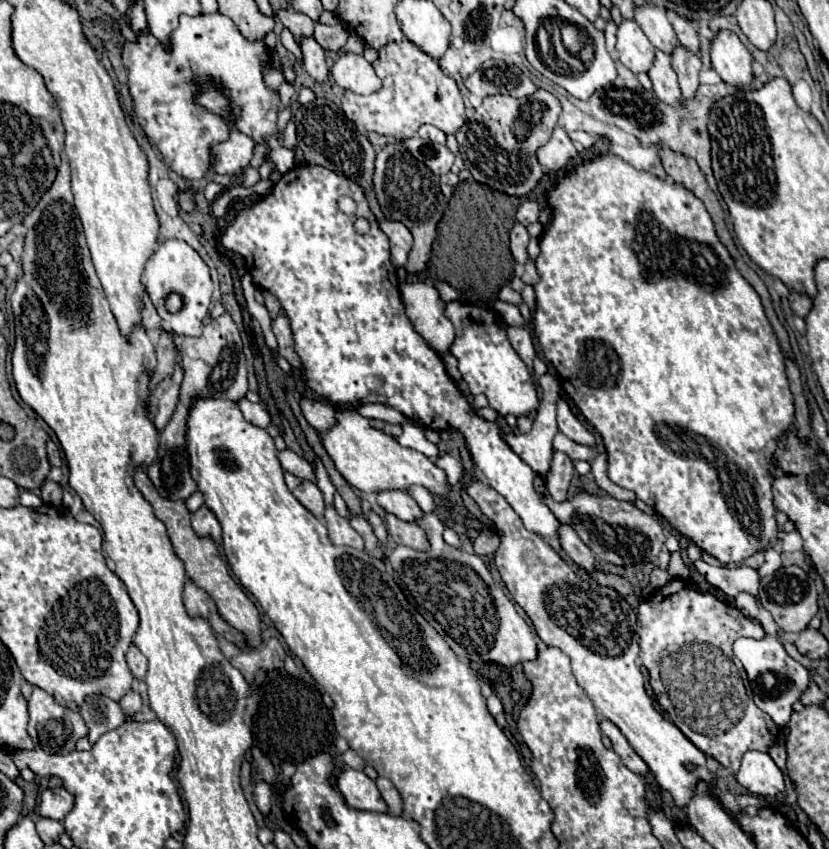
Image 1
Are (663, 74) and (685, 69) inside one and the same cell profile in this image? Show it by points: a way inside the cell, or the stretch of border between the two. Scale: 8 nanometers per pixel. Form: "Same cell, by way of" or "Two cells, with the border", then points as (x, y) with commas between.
Two cells, with the border (669, 55), (672, 68), (676, 73), (678, 84), (681, 93), (683, 94), (683, 99)

